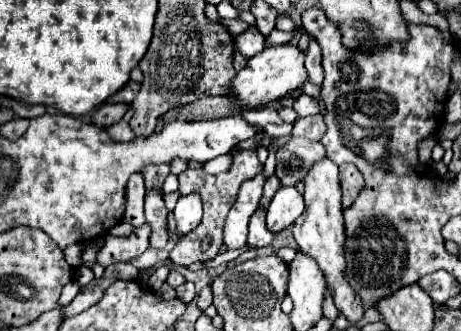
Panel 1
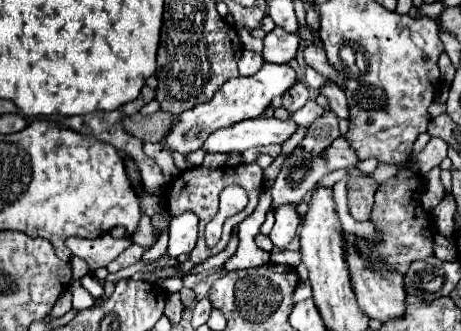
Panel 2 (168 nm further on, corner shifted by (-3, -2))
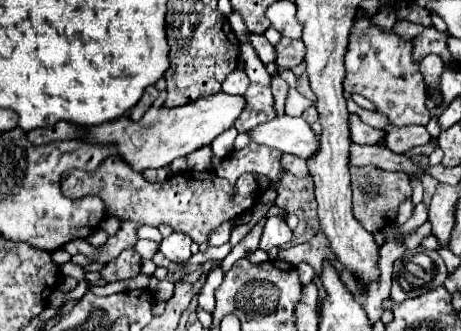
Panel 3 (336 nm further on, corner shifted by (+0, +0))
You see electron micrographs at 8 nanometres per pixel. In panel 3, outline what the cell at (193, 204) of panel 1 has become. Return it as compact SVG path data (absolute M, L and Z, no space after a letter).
M174 231L170 237L162 239L160 243L160 251L170 259L170 261L178 261L178 263L184 263L190 259L190 245L192 245L192 239L186 235L186 233L178 233Z

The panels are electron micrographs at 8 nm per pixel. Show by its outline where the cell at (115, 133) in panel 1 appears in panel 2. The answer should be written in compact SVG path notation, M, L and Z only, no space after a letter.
M147 215L141 217L141 223L139 223L139 231L133 235L133 241L139 243L143 249L151 247L155 241L157 241L157 235L153 231L153 225L151 225L151 219Z

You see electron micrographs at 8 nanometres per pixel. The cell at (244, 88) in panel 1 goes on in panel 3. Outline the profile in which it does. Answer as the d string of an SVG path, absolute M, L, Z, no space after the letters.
M218 91L208 97L200 97L188 105L182 107L160 107L150 109L140 121L124 121L124 117L116 121L106 121L100 127L88 127L88 141L100 141L100 143L116 143L118 153L136 169L144 171L148 167L166 167L178 157L186 157L188 153L194 153L196 149L210 145L220 133L234 127L236 119L242 115L246 107L244 95L230 95L224 91Z

